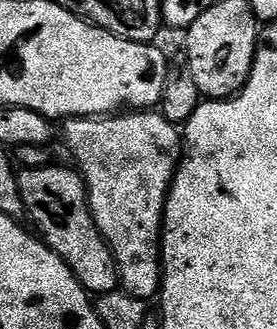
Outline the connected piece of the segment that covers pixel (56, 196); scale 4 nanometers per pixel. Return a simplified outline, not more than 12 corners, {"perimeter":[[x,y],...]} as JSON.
{"perimeter":[[77,169],[18,174],[26,214],[87,294],[120,286]]}

